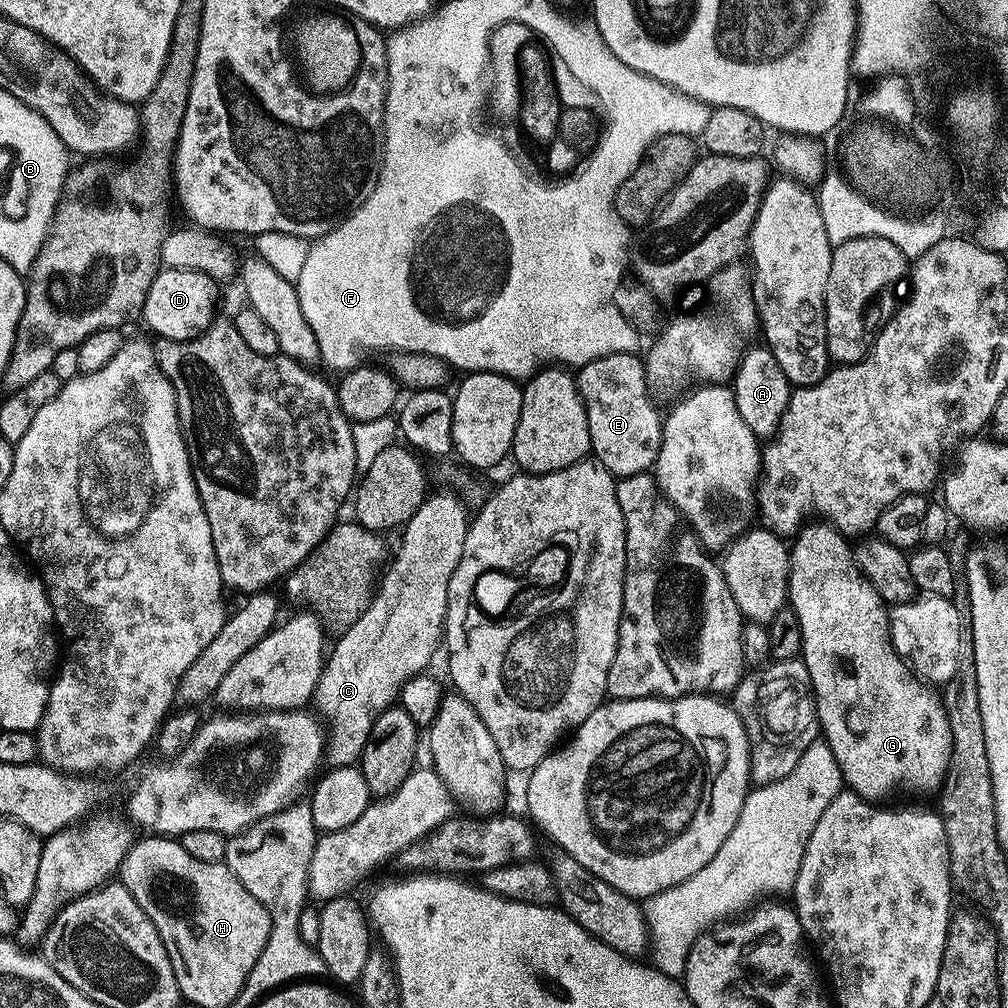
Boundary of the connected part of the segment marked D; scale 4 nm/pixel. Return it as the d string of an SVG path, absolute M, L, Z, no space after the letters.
M164 268L157 271L154 282L144 299L142 317L153 332L153 337L161 340L193 340L200 336L217 319L217 281L198 270L174 270Z

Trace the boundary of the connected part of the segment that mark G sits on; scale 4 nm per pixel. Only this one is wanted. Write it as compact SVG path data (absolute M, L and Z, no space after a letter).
M812 522L803 527L791 545L792 569L788 575L788 604L796 612L796 617L802 630L802 659L806 670L810 674L812 693L816 699L816 717L820 720L820 730L823 739L830 746L834 758L838 762L840 772L844 776L845 785L851 791L857 792L863 800L869 802L884 802L887 796L895 792L934 792L939 793L944 786L944 778L948 774L948 767L952 762L952 726L948 720L948 710L945 701L931 683L925 682L910 667L907 660L896 651L892 644L892 630L890 627L890 612L884 600L878 594L872 583L864 577L860 565L854 555L853 545L846 539L843 532L833 528L827 522Z

